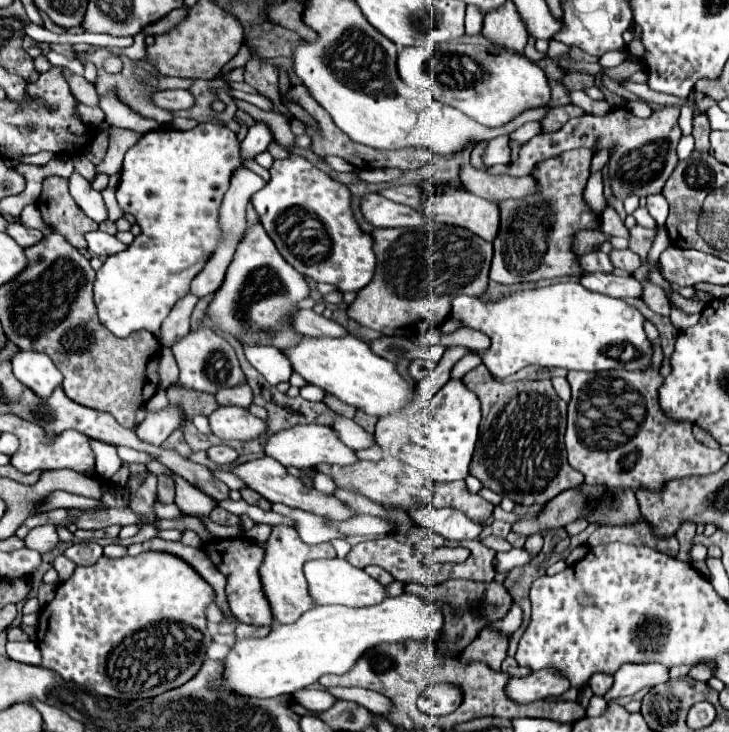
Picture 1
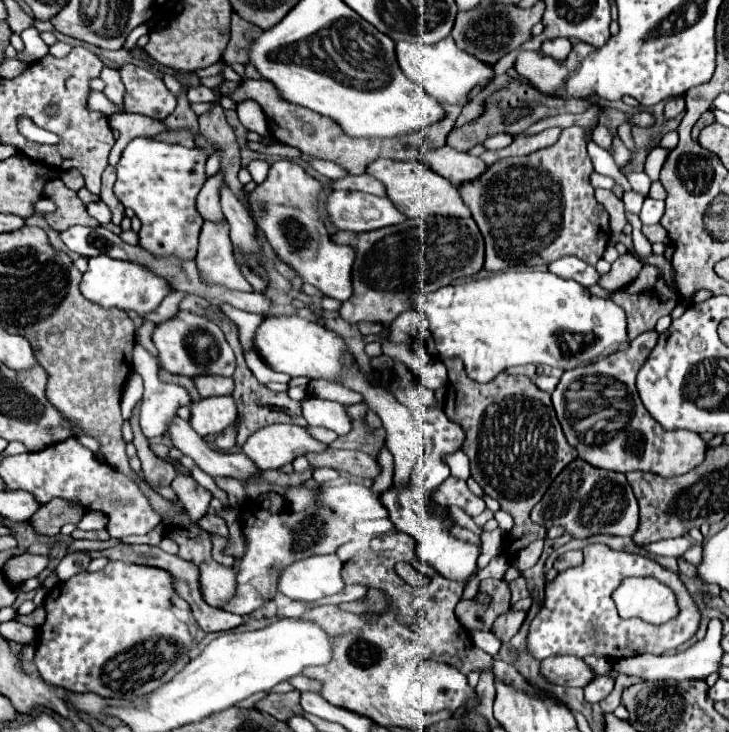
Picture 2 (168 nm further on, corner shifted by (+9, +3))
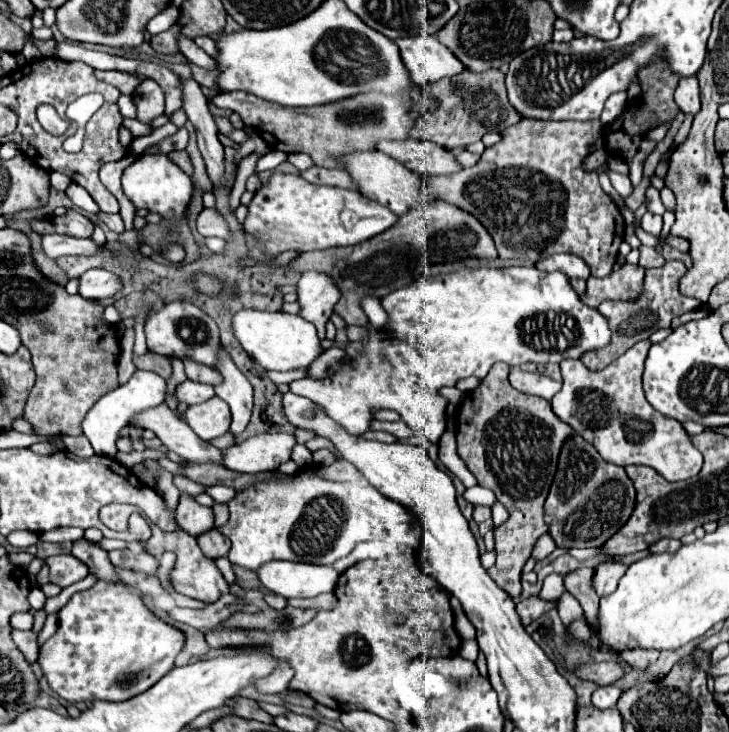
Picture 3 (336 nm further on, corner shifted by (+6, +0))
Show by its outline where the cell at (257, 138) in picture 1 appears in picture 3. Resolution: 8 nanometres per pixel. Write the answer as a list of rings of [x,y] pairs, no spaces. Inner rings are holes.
[[[203,208],[197,216],[197,230],[201,236],[219,236],[223,240],[229,240],[229,228],[227,222],[223,220],[223,216],[213,208]]]

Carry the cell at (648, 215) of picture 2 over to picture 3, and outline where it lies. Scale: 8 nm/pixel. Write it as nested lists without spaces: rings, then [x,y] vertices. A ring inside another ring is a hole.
[[[645,212],[641,216],[641,228],[647,232],[647,234],[653,234],[653,236],[659,236],[661,234],[661,228],[663,228],[663,218],[661,216],[655,216],[651,212]]]

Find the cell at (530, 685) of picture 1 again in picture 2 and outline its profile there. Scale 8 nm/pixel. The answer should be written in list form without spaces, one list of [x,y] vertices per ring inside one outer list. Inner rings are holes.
[[[572,655],[548,657],[540,663],[540,673],[552,683],[562,687],[584,687],[594,677],[586,663]]]

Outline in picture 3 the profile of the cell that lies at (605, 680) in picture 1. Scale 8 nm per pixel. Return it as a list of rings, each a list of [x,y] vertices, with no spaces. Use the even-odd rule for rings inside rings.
[[[599,686],[593,692],[593,706],[599,708],[599,710],[613,708],[617,704],[619,696],[621,696],[621,688],[617,688],[617,686]]]

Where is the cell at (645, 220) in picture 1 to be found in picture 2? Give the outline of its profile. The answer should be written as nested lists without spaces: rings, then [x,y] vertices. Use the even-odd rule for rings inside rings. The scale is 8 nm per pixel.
[[[626,191],[624,197],[622,197],[622,203],[624,203],[624,211],[626,213],[634,213],[634,215],[640,215],[640,207],[642,207],[642,201],[644,197],[634,193],[634,191]]]

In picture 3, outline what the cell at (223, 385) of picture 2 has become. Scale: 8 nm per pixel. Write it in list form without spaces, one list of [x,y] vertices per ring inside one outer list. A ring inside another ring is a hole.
[[[185,358],[183,364],[185,364],[185,374],[189,380],[197,380],[197,382],[211,384],[211,386],[217,386],[217,382],[221,382],[221,374],[217,374],[217,370],[211,366],[197,364],[191,358]]]

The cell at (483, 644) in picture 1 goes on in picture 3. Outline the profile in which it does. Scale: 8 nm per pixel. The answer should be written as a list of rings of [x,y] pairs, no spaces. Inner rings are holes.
[[[529,596],[525,600],[519,600],[517,602],[517,612],[521,614],[521,620],[523,620],[523,626],[527,626],[529,622],[537,620],[541,614],[549,612],[551,608],[555,608],[557,602],[549,602],[549,600],[543,600],[539,596]]]

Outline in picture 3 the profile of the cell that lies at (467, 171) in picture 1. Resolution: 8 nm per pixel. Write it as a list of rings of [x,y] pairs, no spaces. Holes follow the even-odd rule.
[[[407,138],[401,142],[399,140],[381,140],[377,142],[375,148],[395,158],[405,168],[417,174],[451,174],[451,172],[461,170],[455,156],[449,150],[433,142],[415,140],[415,138]]]

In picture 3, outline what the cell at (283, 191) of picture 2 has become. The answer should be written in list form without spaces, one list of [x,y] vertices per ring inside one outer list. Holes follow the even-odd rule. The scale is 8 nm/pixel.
[[[305,272],[297,282],[297,294],[301,306],[299,316],[317,328],[319,340],[325,340],[325,324],[329,322],[339,298],[337,286],[333,286],[333,280],[327,274]]]

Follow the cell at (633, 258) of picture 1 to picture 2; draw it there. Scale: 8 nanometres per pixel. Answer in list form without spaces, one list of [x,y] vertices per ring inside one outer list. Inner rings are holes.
[[[630,253],[620,255],[620,257],[612,263],[612,269],[610,269],[606,275],[602,275],[600,285],[602,285],[604,289],[618,291],[618,289],[626,287],[628,283],[632,283],[632,281],[638,277],[640,269],[642,269],[642,263],[636,261]]]

